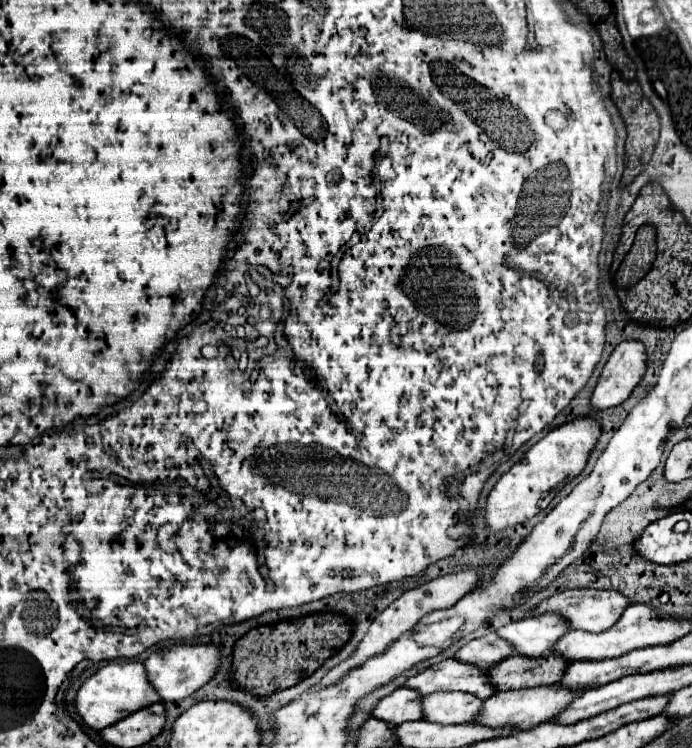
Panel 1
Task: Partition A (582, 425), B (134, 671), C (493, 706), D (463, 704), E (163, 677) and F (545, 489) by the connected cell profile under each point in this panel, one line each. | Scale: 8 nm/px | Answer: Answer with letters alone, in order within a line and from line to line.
A F
B
C
D
E

